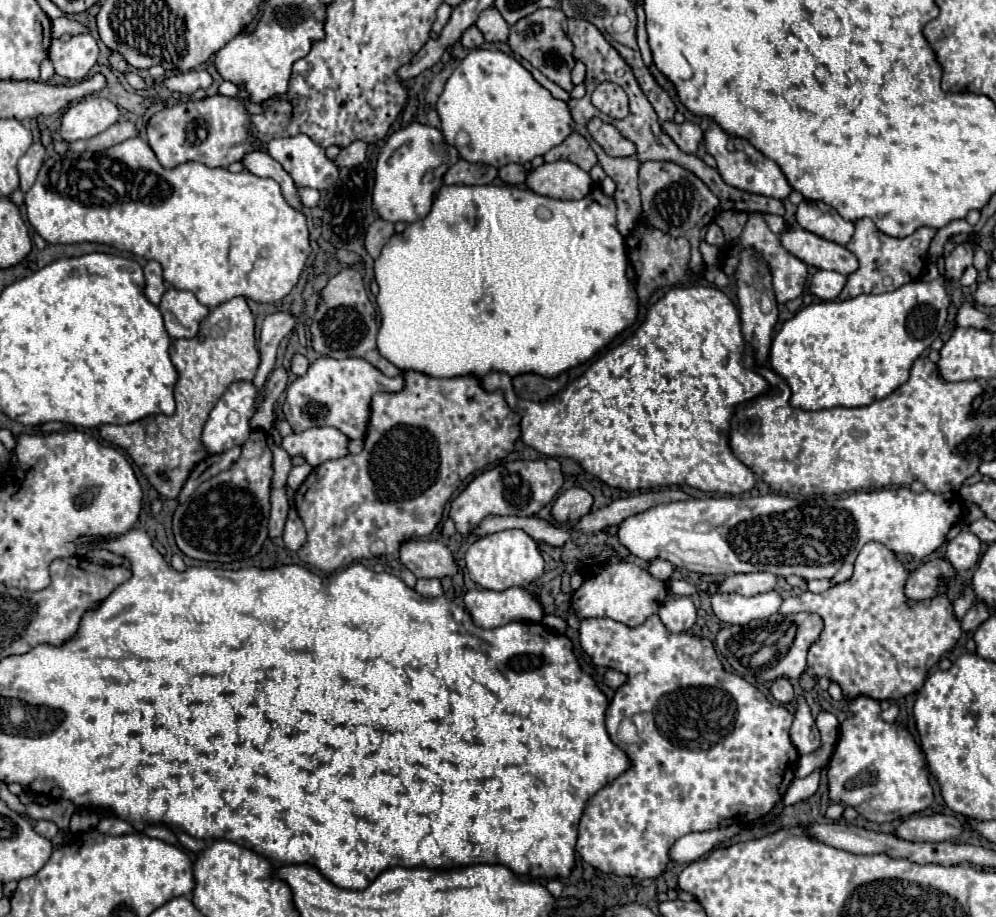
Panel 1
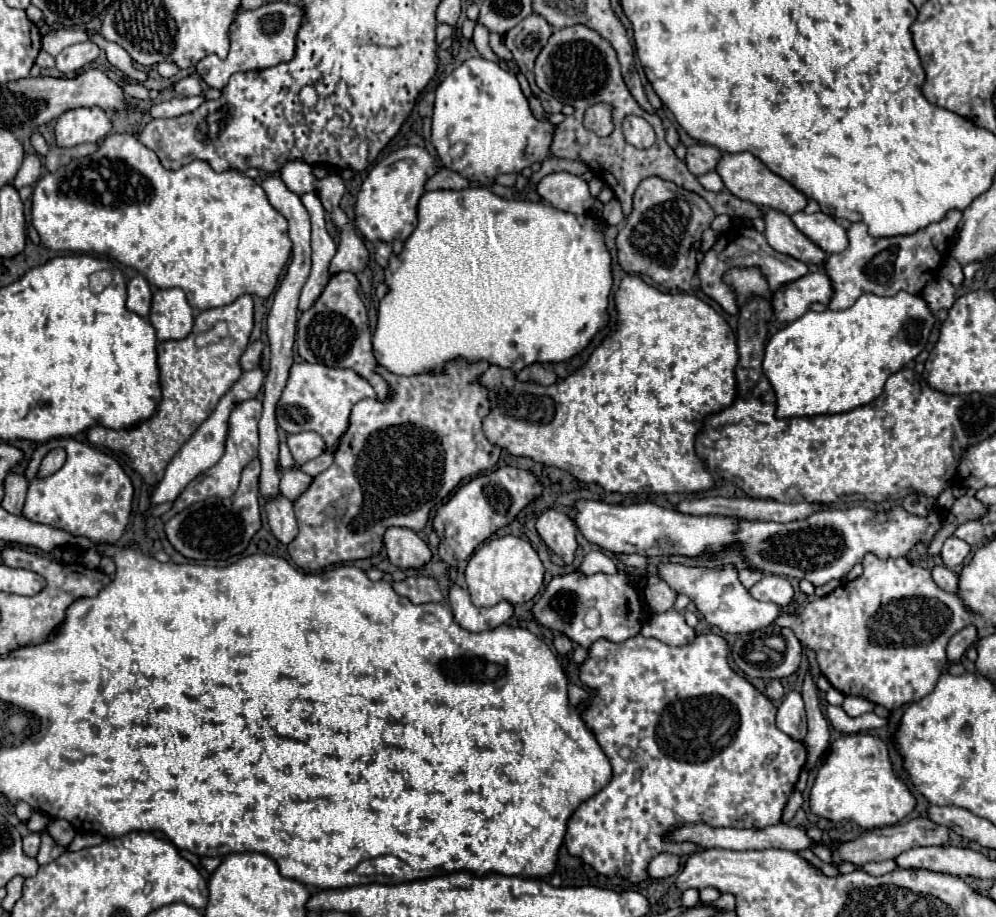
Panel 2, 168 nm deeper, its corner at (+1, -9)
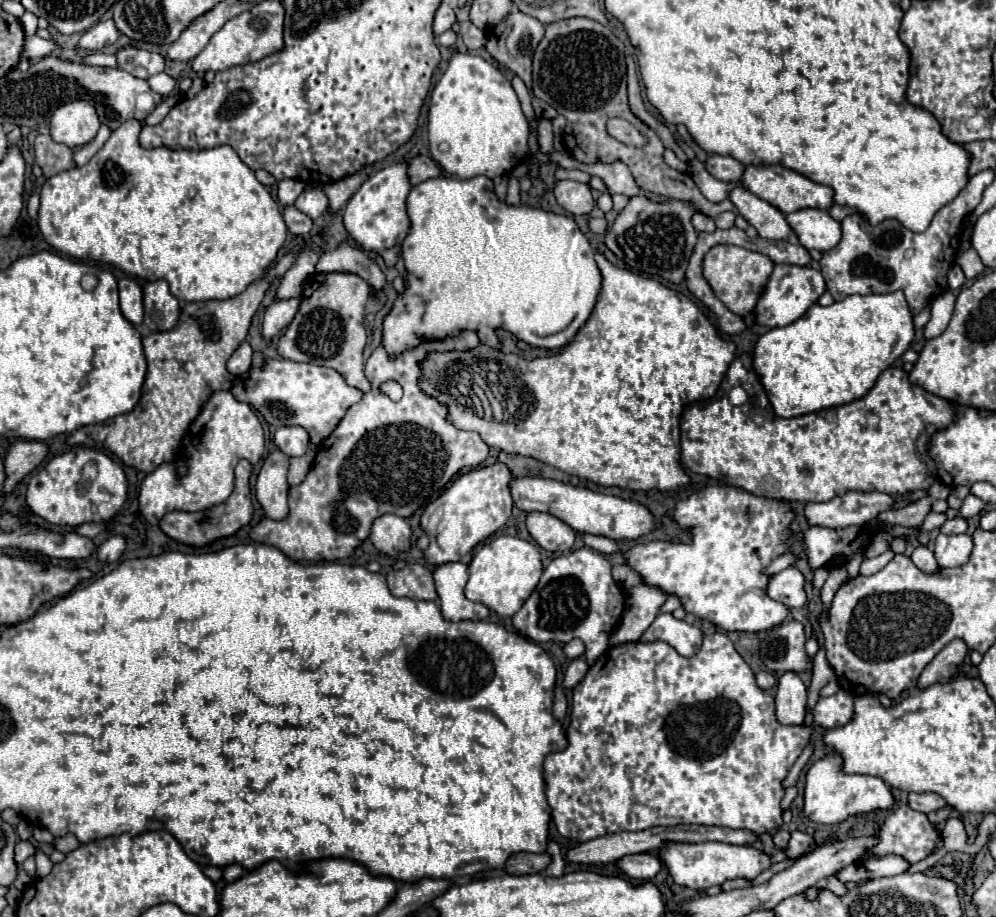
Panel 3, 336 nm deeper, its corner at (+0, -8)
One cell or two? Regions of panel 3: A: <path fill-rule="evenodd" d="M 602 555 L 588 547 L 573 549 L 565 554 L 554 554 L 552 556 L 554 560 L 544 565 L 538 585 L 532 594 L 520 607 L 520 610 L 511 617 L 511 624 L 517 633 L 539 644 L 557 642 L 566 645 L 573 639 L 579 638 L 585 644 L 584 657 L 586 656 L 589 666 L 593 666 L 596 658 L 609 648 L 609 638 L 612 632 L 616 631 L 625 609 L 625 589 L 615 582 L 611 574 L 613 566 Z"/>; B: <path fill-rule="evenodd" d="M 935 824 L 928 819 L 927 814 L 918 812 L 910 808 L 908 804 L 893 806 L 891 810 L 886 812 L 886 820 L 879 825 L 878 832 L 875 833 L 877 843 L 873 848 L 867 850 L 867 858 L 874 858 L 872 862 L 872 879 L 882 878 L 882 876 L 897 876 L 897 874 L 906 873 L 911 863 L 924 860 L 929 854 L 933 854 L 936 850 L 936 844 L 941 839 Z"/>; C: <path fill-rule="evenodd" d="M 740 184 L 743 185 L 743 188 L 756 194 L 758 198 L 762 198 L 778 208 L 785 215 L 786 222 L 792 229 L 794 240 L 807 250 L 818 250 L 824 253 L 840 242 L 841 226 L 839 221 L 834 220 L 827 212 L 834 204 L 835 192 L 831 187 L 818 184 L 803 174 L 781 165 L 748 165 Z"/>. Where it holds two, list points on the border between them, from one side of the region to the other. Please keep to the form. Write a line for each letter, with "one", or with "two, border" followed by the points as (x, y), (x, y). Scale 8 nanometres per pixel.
A: one
B: two, border (874, 858), (895, 854), (910, 863)
C: two, border (826, 211), (818, 207), (801, 207), (785, 215)

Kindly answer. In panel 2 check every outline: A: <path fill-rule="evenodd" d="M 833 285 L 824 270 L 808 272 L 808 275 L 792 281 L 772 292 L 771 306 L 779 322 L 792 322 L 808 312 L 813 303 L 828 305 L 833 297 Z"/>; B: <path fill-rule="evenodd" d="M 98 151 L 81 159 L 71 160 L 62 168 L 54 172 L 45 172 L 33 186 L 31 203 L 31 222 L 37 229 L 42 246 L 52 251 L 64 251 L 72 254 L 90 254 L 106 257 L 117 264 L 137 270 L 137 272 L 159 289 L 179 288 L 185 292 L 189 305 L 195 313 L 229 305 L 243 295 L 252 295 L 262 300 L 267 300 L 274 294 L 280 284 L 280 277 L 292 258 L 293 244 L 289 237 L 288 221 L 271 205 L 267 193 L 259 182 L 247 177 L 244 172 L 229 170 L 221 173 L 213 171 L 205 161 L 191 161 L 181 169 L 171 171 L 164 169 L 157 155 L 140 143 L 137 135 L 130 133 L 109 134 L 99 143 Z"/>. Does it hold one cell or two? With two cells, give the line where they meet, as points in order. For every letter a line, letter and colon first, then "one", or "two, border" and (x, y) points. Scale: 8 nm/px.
A: one
B: one

